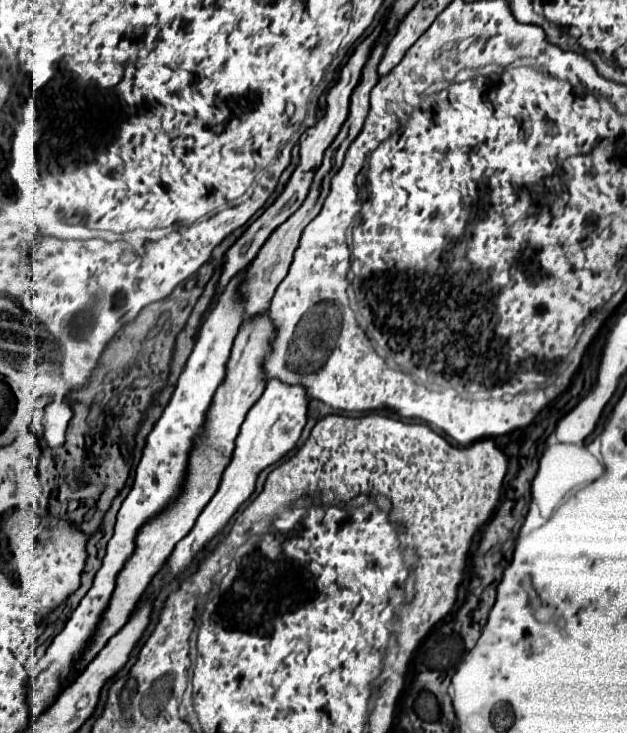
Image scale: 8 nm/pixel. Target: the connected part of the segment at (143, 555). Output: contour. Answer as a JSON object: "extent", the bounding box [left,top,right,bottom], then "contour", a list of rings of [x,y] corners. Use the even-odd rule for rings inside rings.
{"extent":[79,311,277,671],"contour":[[[263,311],[263,315],[253,315],[249,321],[245,321],[235,337],[235,345],[227,363],[227,377],[225,383],[215,393],[213,405],[207,413],[207,423],[203,429],[203,435],[195,439],[195,451],[191,453],[191,475],[187,475],[187,487],[183,487],[183,499],[171,507],[171,511],[163,511],[163,515],[157,515],[139,531],[139,539],[135,541],[135,555],[127,561],[127,567],[123,567],[123,573],[119,573],[115,595],[111,597],[111,603],[107,607],[107,615],[103,615],[103,623],[99,623],[99,631],[95,631],[95,643],[91,643],[91,651],[87,651],[87,659],[79,665],[79,671],[85,669],[85,665],[101,651],[101,647],[127,623],[131,611],[137,607],[139,599],[151,585],[153,577],[163,569],[167,563],[173,547],[177,541],[181,541],[187,531],[191,531],[195,519],[203,511],[203,507],[211,501],[211,495],[215,495],[219,487],[219,479],[223,473],[223,467],[231,459],[231,451],[235,447],[235,437],[239,433],[239,427],[247,415],[247,411],[257,403],[257,399],[263,395],[267,377],[263,369],[265,357],[271,353],[273,339],[277,335],[275,325],[271,323],[269,311]]]}

